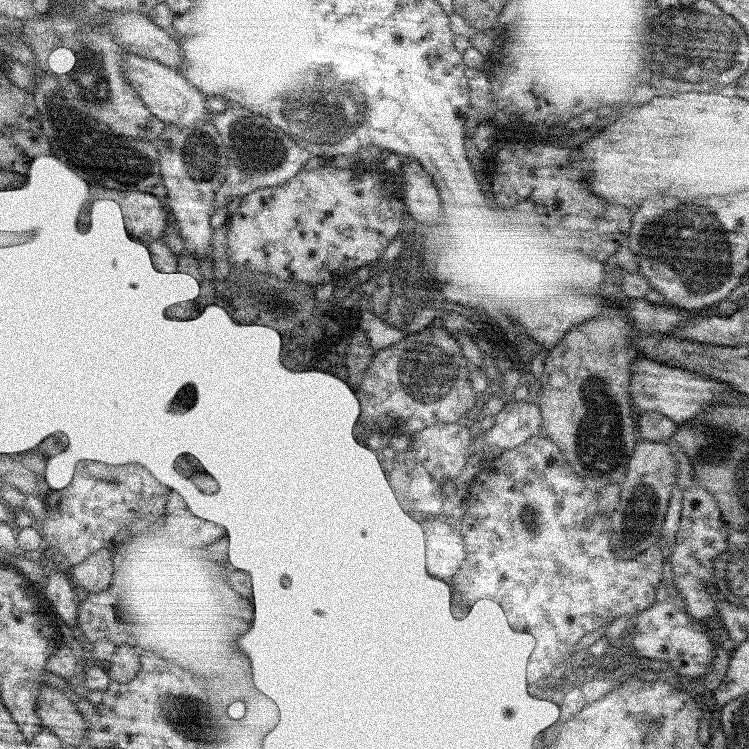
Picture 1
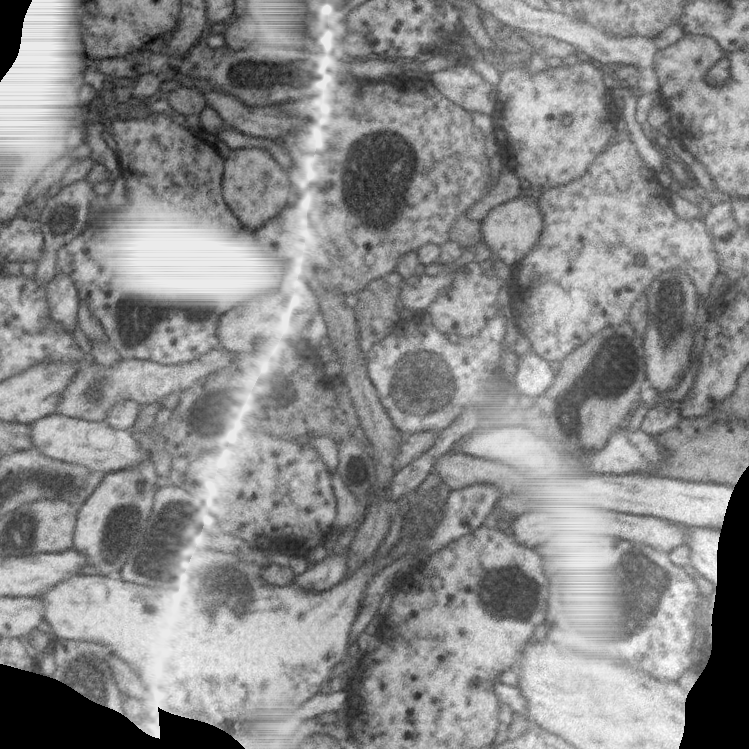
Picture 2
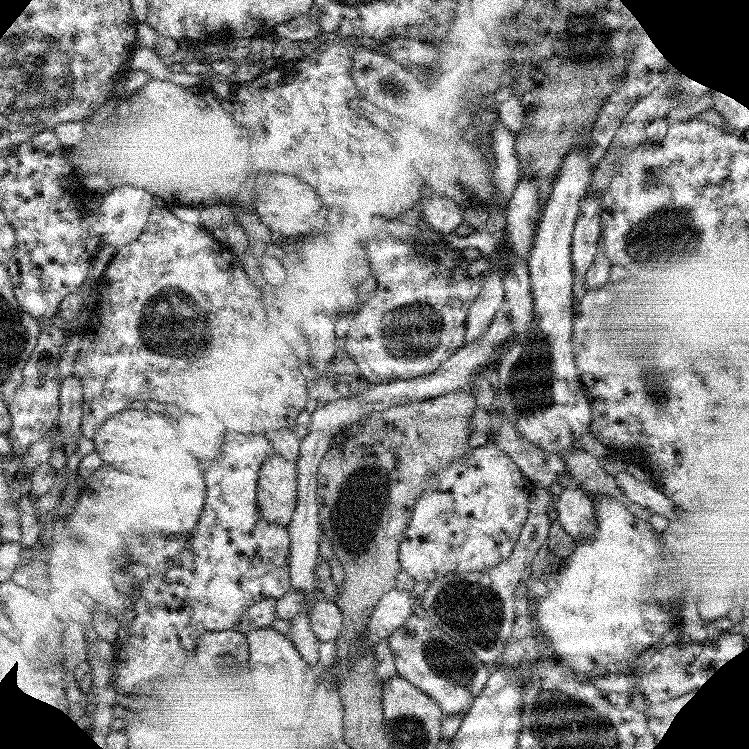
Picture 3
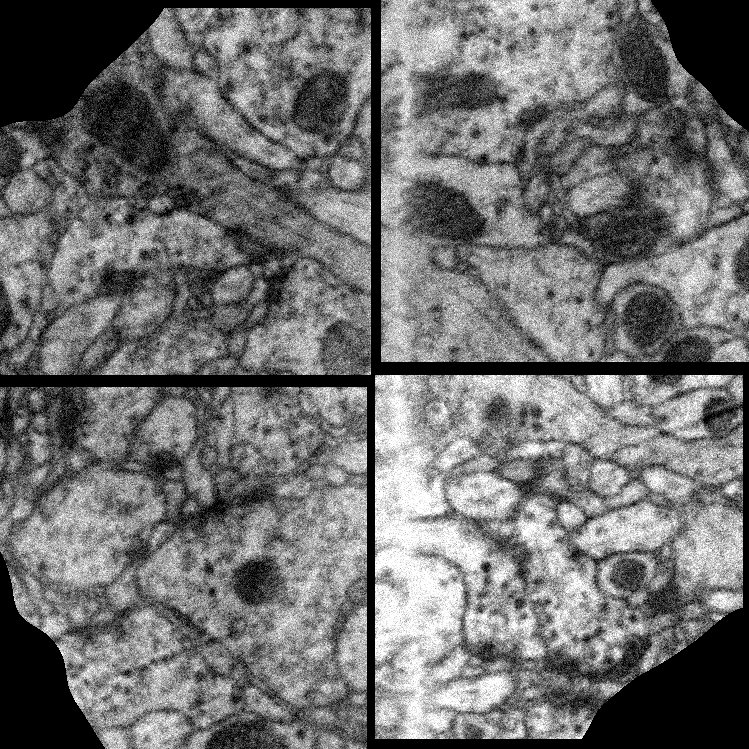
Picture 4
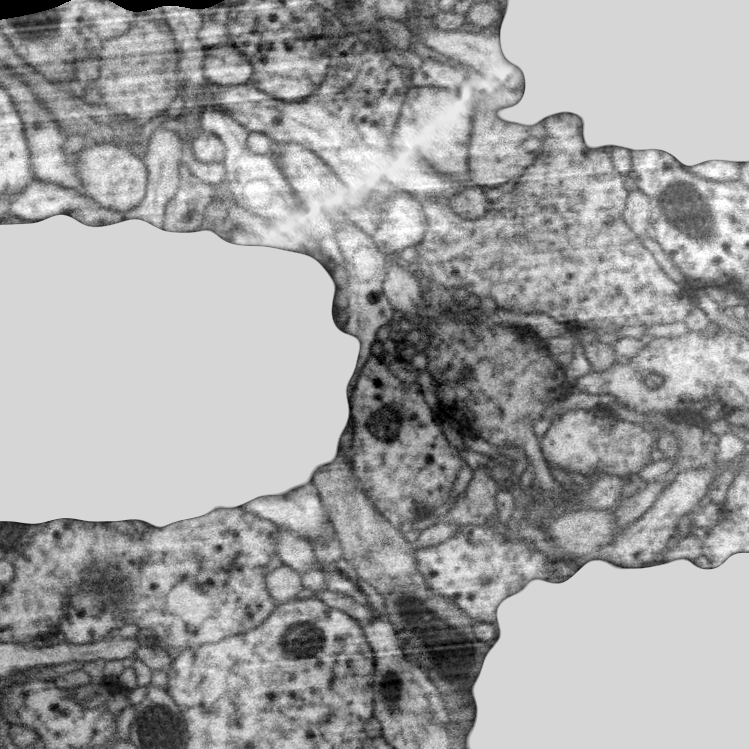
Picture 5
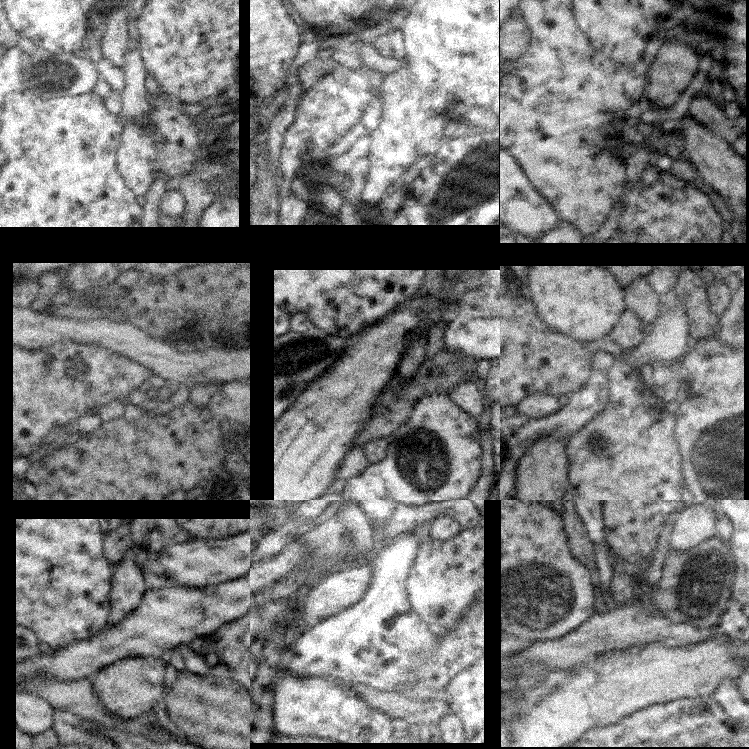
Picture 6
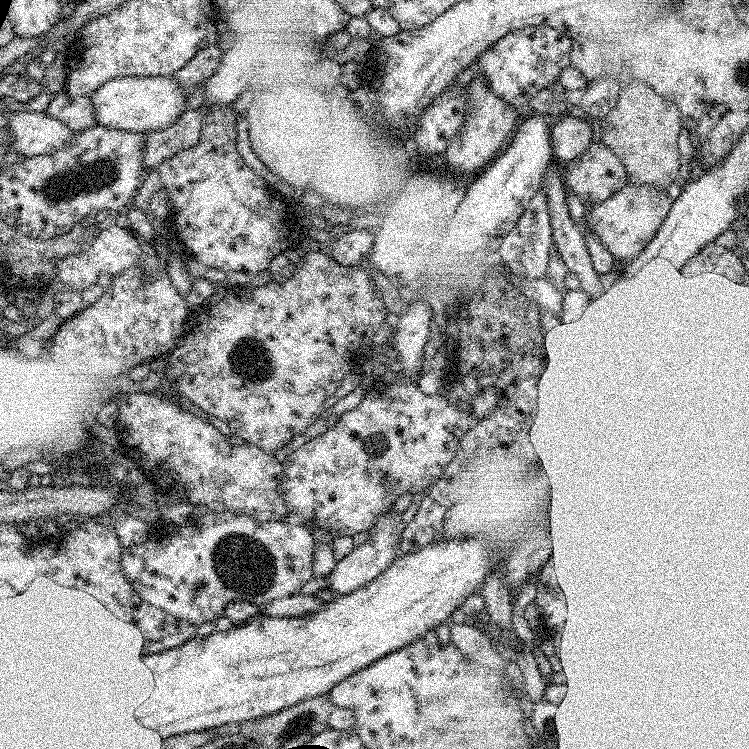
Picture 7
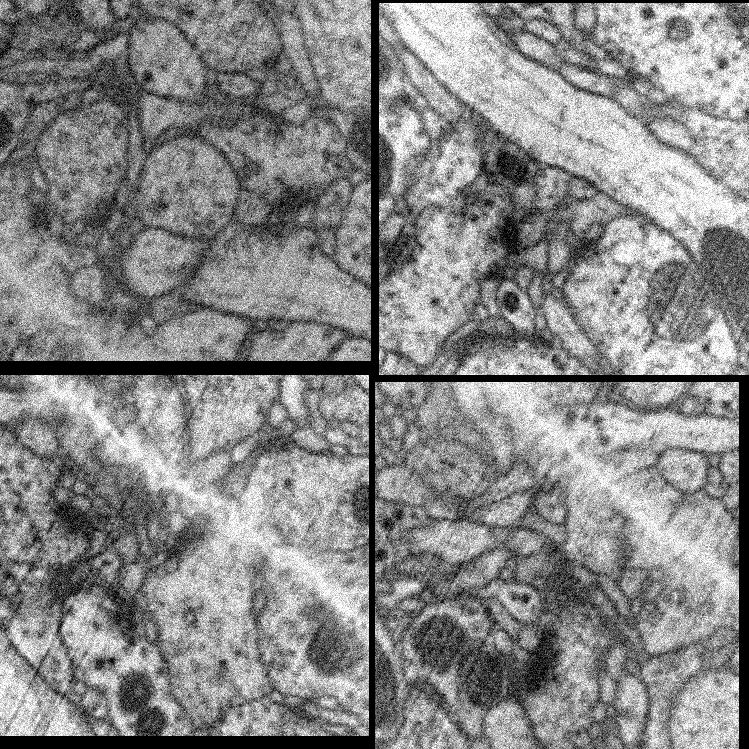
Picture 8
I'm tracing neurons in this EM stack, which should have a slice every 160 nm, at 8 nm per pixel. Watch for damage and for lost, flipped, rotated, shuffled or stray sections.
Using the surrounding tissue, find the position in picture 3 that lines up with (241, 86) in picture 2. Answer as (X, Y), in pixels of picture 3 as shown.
(44, 419)

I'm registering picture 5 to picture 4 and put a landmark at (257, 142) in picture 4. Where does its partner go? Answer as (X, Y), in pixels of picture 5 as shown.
(369, 642)

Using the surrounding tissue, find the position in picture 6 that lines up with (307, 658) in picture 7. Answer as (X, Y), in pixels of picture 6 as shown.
(357, 370)

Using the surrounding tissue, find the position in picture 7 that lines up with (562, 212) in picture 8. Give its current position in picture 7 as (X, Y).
(493, 630)

